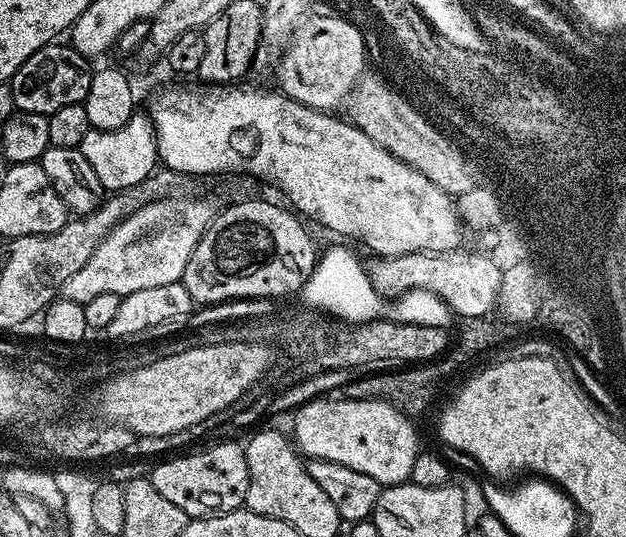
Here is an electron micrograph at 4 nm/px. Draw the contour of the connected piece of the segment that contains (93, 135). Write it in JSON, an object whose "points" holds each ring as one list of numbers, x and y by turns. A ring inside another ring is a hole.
{"points":[[141,111,134,112,133,117,115,131,99,131,91,127,87,135,83,135,80,151,87,163,91,163,99,183,103,183,106,191,135,187,152,177,159,165,157,134,153,132,152,121]]}

